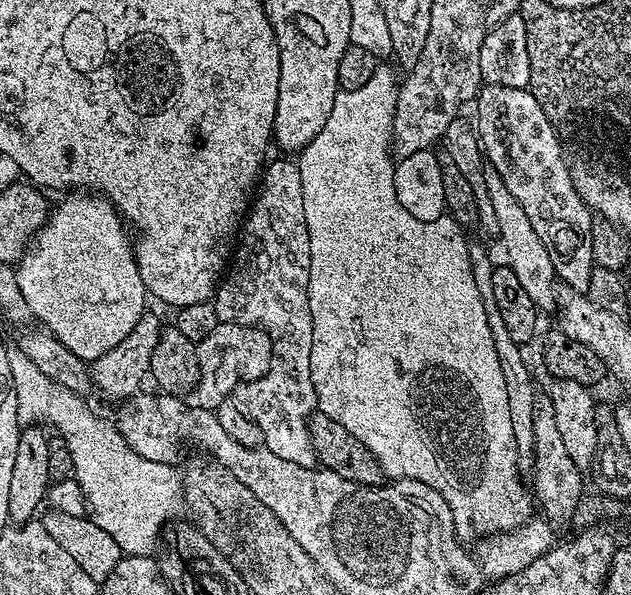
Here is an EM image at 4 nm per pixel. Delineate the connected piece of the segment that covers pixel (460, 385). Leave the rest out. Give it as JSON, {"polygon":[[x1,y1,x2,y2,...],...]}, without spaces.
{"polygon":[[380,69,376,73,372,73,372,81,360,85,360,89,348,89,347,91,339,89,334,98,332,113,328,113,328,121,324,121,324,129,320,129,320,133,316,133,316,137,312,137,312,141,308,141,308,145,297,152,296,155,296,162,300,169,300,185,304,189,304,221,308,225,308,241,310,242,310,276,308,277,308,305,312,309,312,357,310,358,310,364,312,365,312,385,318,398,317,410,323,415,332,417,332,421,340,421,340,425,344,425,344,429,348,429,348,433,352,433,352,437,356,437,356,441,360,441,360,445,364,445,364,449,368,449,368,453,372,453,376,457,382,474,387,480,415,479,432,489,436,489,440,493,440,497,444,497,444,501,448,501,448,509,454,511,454,528,459,539,469,541,469,539,476,538,477,535,494,537,499,533,509,533,518,527,525,527,530,522,532,518,532,512,530,512,532,495,527,484,525,487,518,480,520,468,518,466,518,450,514,444,514,434,512,433,512,416,508,414,508,389,504,389,504,372,500,370,500,357,494,355,496,341,492,341,492,329,488,329,488,313,484,313,484,301,480,297,480,289,476,289,476,277,472,277,470,243,465,235,467,232,449,213,444,213,436,221,420,221,416,217,412,217,412,213,408,213,408,209,404,209,404,205,400,205,400,201,396,197,396,189,394,188,396,163,392,158,392,140,394,137,394,110,398,101,399,86,399,80,397,78,394,80,392,72]]}

